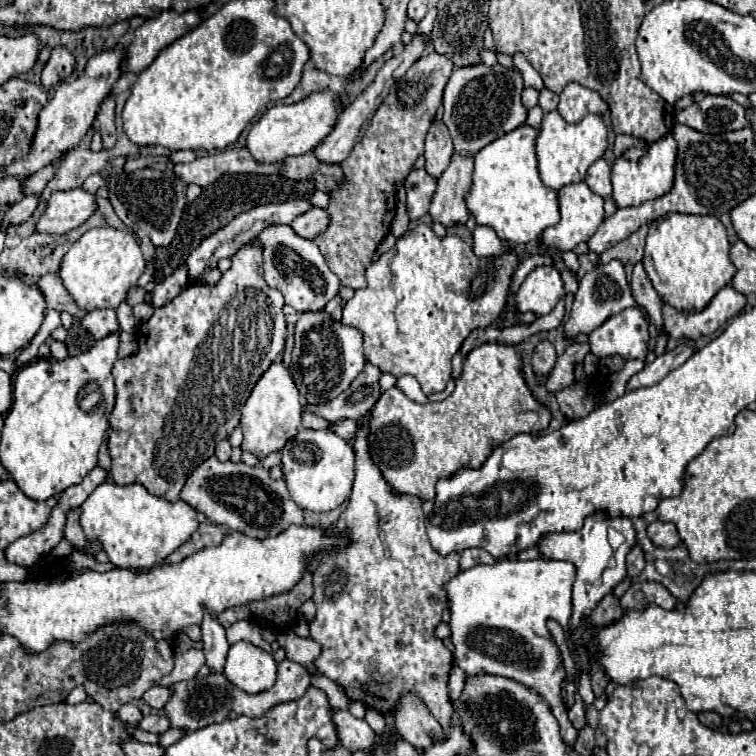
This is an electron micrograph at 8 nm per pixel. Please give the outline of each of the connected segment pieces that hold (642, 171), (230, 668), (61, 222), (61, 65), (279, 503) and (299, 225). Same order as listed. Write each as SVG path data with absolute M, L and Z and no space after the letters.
M672 134L660 138L658 142L648 146L648 152L638 160L630 162L626 158L616 158L612 164L612 200L618 208L640 206L648 200L664 196L668 188L672 188L674 180L674 164L676 164L676 142Z
M238 642L230 646L224 676L246 694L260 694L274 686L276 670L270 652L250 642Z
M82 188L54 192L44 216L38 222L38 232L68 234L70 230L84 224L96 208L96 194L90 194Z
M54 48L50 60L46 62L42 70L42 88L50 90L52 86L58 86L64 78L68 78L74 70L74 56L66 48Z
M216 456L202 462L188 476L180 500L192 504L216 524L228 526L230 530L244 530L248 536L276 536L276 532L284 532L290 524L304 524L304 514L290 498L284 480L272 480L262 466L220 462Z
M310 208L304 216L298 216L292 222L292 228L298 236L306 240L314 240L318 234L322 234L330 224L330 214L326 208Z

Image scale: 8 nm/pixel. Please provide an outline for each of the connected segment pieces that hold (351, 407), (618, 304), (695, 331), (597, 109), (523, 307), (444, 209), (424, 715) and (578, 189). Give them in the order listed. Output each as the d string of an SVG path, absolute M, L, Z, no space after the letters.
M366 364L364 370L350 384L350 388L346 392L342 392L336 400L330 400L328 404L322 404L320 408L306 406L304 410L316 412L330 422L342 422L348 418L362 420L372 410L372 406L378 402L378 398L382 394L380 384L378 384L380 376L382 376L382 372L376 366Z
M612 260L604 266L596 266L592 272L586 272L584 278L578 282L578 290L574 294L574 304L570 308L570 318L564 322L564 336L568 340L574 340L578 334L590 334L600 324L604 324L610 316L614 316L616 312L622 312L624 308L630 308L630 306L636 306L636 302L630 294L626 272L624 272L624 266L620 264L620 260Z
M724 286L702 312L686 314L686 312L680 312L680 310L664 304L662 306L662 316L664 316L664 326L666 326L666 332L668 332L670 338L676 338L676 340L682 340L682 338L696 340L698 336L708 336L708 334L716 332L726 320L738 316L744 310L744 306L746 306L746 296L736 292L732 286Z
M576 82L568 84L560 94L558 112L568 124L578 124L586 114L604 114L608 106L598 92L584 88Z
M540 266L532 270L516 292L518 312L534 312L538 316L548 314L558 300L564 296L564 284L560 272L550 266Z
M452 156L452 162L444 170L438 180L438 188L434 192L430 204L432 222L440 222L450 228L454 224L466 224L468 208L464 204L464 196L472 184L472 158Z
M404 696L394 712L394 722L398 732L418 750L424 752L436 740L444 740L444 728L438 724L436 718L416 700L416 696Z
M576 182L566 184L558 190L558 202L560 202L560 222L542 232L542 242L556 250L574 250L580 242L588 242L598 230L598 226L604 222L604 200L602 196L594 194L584 182Z

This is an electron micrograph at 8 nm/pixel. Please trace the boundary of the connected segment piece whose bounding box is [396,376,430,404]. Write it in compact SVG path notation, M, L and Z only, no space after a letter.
M402 376L396 386L398 386L410 400L414 400L414 402L420 402L420 404L428 404L428 402L430 402L428 396L420 390L420 384L418 384L412 376Z

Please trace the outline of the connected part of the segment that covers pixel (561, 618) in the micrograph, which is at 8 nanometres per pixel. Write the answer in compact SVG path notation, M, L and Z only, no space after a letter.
M506 558L494 566L478 564L460 572L446 584L450 598L450 628L454 642L454 664L466 674L488 672L504 678L512 678L532 690L536 690L552 708L558 718L562 736L568 744L576 742L576 730L568 720L568 710L562 704L562 682L566 670L562 666L560 650L546 628L548 620L556 620L568 638L570 652L574 654L574 642L570 640L570 614L572 614L572 584L576 578L576 566L564 560L516 560Z

